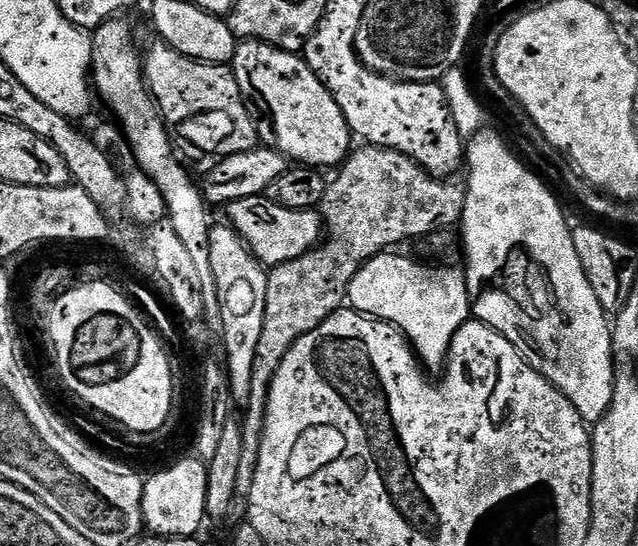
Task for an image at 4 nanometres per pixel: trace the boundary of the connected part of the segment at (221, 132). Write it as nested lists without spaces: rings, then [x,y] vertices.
[[[153,41],[143,55],[143,74],[149,85],[149,94],[153,96],[158,112],[171,129],[176,146],[193,155],[213,155],[224,157],[250,151],[258,146],[257,125],[245,98],[241,96],[239,85],[232,70],[219,63],[201,63],[197,59],[188,59],[185,55],[173,51],[166,43]]]

